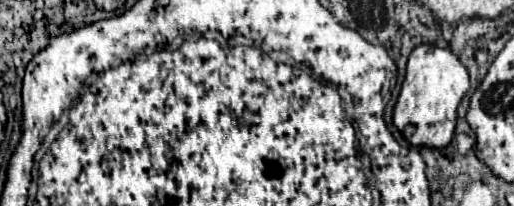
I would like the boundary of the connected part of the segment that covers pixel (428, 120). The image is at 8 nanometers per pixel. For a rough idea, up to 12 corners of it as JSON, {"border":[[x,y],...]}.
{"border":[[421,44],[409,56],[393,124],[413,146],[455,134],[469,72],[453,52]]}

